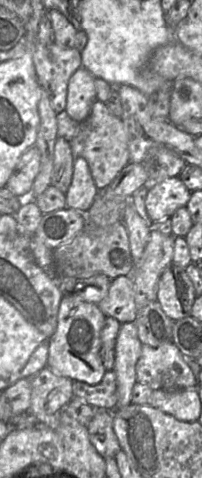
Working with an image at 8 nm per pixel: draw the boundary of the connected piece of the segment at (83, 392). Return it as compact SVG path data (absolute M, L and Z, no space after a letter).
M106 370L102 380L95 385L73 380L72 389L75 398L84 400L91 406L116 409L117 384L114 370Z

